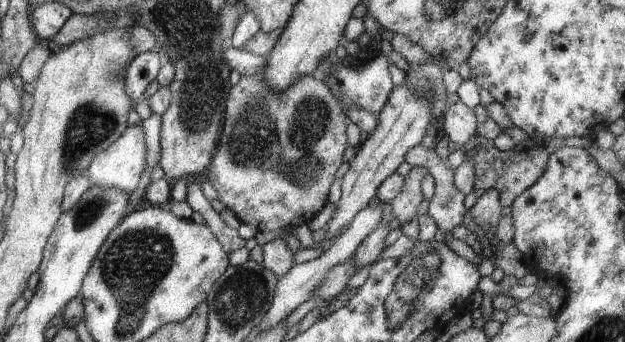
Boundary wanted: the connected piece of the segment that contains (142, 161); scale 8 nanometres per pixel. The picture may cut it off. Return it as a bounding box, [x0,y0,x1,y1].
[89,125,147,193]

